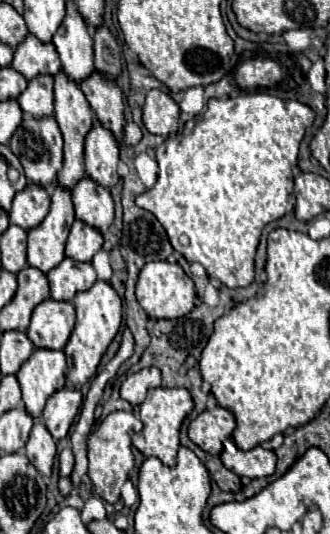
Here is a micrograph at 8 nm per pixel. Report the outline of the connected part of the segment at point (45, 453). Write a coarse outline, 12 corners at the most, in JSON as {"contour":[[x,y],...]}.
{"contour":[[42,422],[24,448],[44,476],[52,474],[56,444]]}

